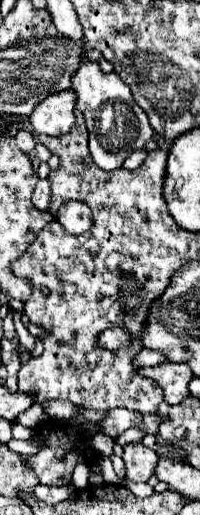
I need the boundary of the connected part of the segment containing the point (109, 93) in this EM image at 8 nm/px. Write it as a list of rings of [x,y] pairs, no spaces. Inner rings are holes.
[[[81,61],[77,73],[73,75],[73,91],[77,93],[77,109],[85,115],[93,161],[103,171],[119,169],[133,151],[143,149],[153,137],[153,129],[145,111],[133,101],[129,85],[123,83],[117,73],[103,73],[99,63]],[[97,121],[101,121],[99,129]]]

